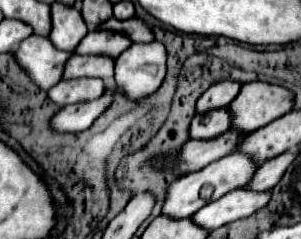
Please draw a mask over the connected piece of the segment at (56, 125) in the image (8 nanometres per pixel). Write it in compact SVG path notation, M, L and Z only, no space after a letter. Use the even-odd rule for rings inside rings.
M105 89L105 93L99 99L85 101L85 103L73 103L67 105L51 119L51 127L57 131L83 131L93 125L93 121L111 105L113 95L117 89Z

